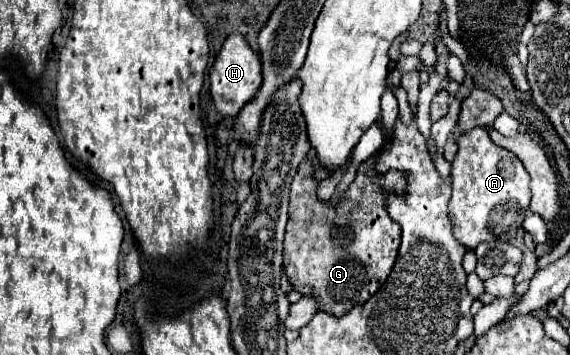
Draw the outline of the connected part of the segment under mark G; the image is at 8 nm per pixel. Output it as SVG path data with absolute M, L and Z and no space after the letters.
M371 157L371 159L367 159L365 163L359 165L357 177L355 177L351 189L345 193L345 199L343 199L337 207L331 207L329 203L323 203L323 201L317 199L317 193L315 193L317 183L313 181L311 163L309 163L309 161L303 161L301 167L299 167L299 171L297 171L297 175L295 175L295 179L293 179L293 183L291 183L289 223L287 223L287 231L285 231L285 259L283 259L283 265L285 265L285 273L287 273L289 281L291 281L293 289L299 291L301 295L315 295L315 297L317 297L317 305L319 305L319 309L323 309L323 311L327 311L327 313L331 313L331 315L335 315L335 317L341 317L345 311L349 311L349 309L355 307L355 305L363 305L363 303L365 303L365 301L367 301L367 299L369 299L369 297L371 297L371 295L385 283L385 279L389 277L391 267L393 267L393 263L395 263L395 259L397 259L397 251L399 251L399 243L401 243L401 227L389 217L389 213L387 213L387 209L385 209L385 205L383 205L383 199L385 199L387 191L401 191L403 185L405 185L405 177L403 177L401 173L391 171L389 175L379 175L379 173L375 171L375 167L373 167L373 157Z

